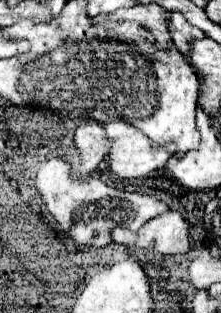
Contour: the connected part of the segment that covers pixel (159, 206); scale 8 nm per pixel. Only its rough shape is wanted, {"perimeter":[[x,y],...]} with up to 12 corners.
{"perimeter":[[61,158],[35,188],[77,246],[139,230],[169,210],[155,196],[77,180]]}

